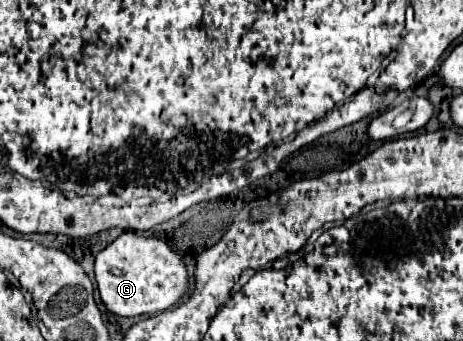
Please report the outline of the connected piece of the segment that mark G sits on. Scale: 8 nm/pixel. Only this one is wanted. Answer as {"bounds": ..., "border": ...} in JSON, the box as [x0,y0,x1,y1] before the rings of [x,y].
{"bounds":[95,231,187,317],"border":[[[125,231],[95,257],[95,279],[107,311],[121,317],[155,315],[175,305],[187,289],[181,255],[165,241]]]}

